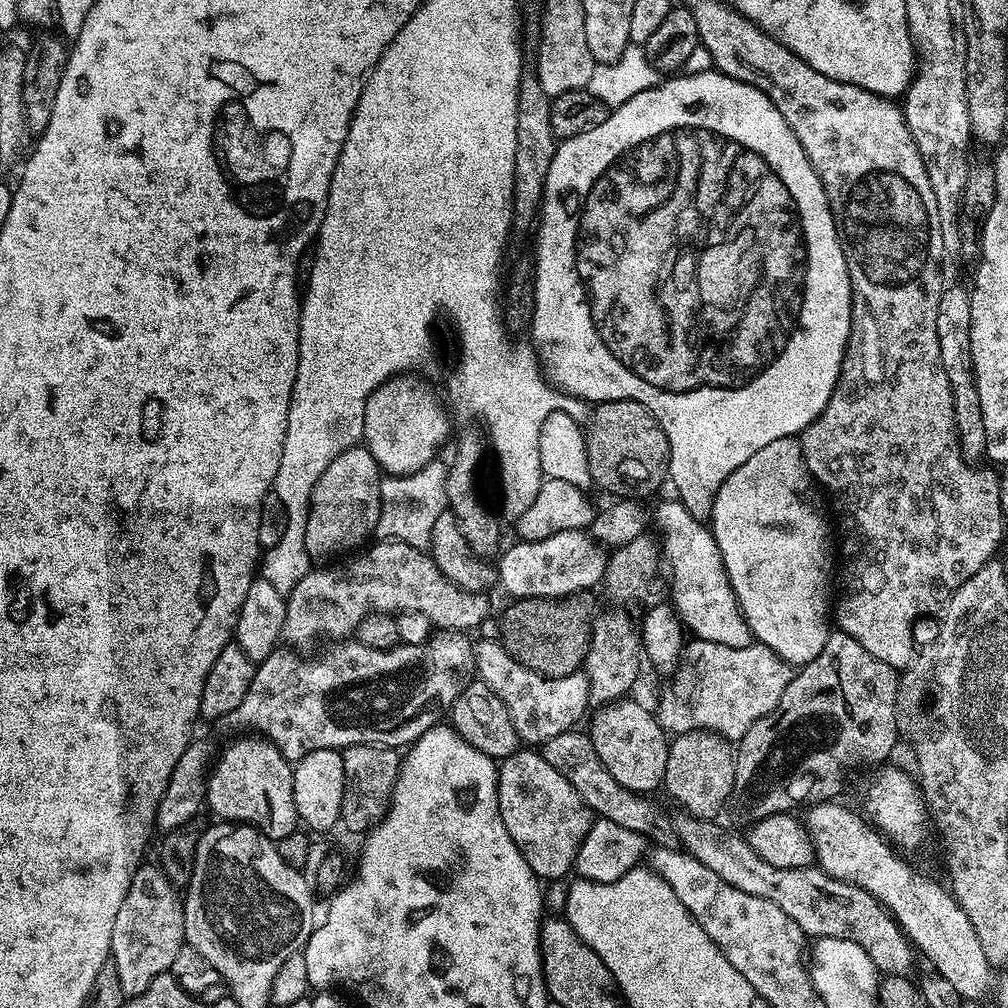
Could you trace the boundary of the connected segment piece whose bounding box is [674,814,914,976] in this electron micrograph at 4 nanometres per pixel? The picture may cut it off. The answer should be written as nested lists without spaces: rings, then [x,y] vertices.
[[[680,814],[680,817],[675,817],[674,823],[681,845],[696,856],[702,866],[710,866],[710,870],[714,870],[714,874],[718,874],[722,882],[730,882],[730,886],[738,890],[746,890],[746,894],[754,894],[758,898],[774,902],[774,906],[778,906],[782,914],[798,922],[805,937],[829,936],[858,942],[858,946],[862,946],[862,950],[870,954],[870,962],[874,962],[877,972],[889,976],[910,973],[914,949],[904,935],[904,929],[866,890],[830,878],[818,866],[770,866],[770,862],[762,862],[762,858],[754,854],[741,833],[739,836],[736,832],[727,832],[716,820],[700,820],[697,816]]]

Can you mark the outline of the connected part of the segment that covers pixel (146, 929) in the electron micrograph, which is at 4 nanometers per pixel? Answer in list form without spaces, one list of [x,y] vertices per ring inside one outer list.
[[[141,866],[130,882],[122,907],[118,909],[118,918],[114,918],[110,961],[117,968],[119,985],[125,997],[142,994],[158,974],[169,971],[185,944],[181,893],[159,867]]]

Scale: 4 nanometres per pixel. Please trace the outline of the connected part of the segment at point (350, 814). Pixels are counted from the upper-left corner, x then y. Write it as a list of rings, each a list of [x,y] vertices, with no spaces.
[[[351,744],[343,749],[345,764],[345,790],[340,820],[352,832],[367,834],[377,828],[392,807],[392,796],[400,778],[402,756],[395,748],[382,748],[374,744]]]

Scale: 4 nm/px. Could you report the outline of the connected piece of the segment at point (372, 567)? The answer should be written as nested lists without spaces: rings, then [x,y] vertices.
[[[381,539],[376,542],[373,548],[365,547],[361,556],[353,558],[349,564],[336,564],[333,568],[324,568],[328,566],[316,566],[313,567],[306,574],[306,578],[302,578],[302,582],[298,582],[298,586],[294,586],[292,592],[287,593],[287,604],[285,606],[285,626],[283,631],[283,643],[291,646],[293,649],[302,650],[298,648],[304,648],[307,644],[312,644],[320,635],[324,636],[344,636],[340,638],[348,638],[355,633],[357,627],[363,620],[367,619],[372,612],[386,612],[389,614],[399,614],[402,612],[417,612],[418,614],[426,614],[426,618],[432,620],[433,625],[440,630],[474,630],[478,626],[478,622],[482,622],[482,618],[486,618],[490,614],[490,608],[488,608],[488,596],[484,594],[477,594],[474,592],[467,592],[464,588],[457,587],[456,584],[451,584],[445,579],[444,574],[440,572],[433,562],[431,555],[423,548],[415,548],[412,545],[407,545],[404,541],[398,541],[395,539]]]

